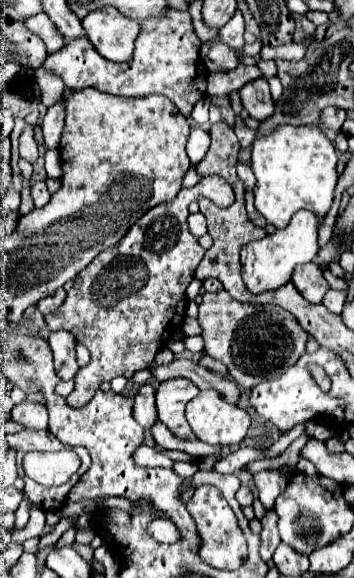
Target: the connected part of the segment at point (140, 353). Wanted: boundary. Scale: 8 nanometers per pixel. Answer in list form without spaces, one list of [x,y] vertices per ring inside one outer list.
[[[207,177],[191,189],[181,189],[175,201],[149,209],[119,245],[99,253],[87,269],[77,273],[63,307],[47,319],[55,323],[55,329],[69,331],[91,353],[91,365],[75,375],[75,389],[67,397],[69,405],[85,405],[103,381],[111,381],[117,375],[131,379],[181,329],[187,309],[185,289],[205,255],[197,237],[187,231],[187,207],[203,196],[223,209],[235,201],[235,193],[225,179]]]

